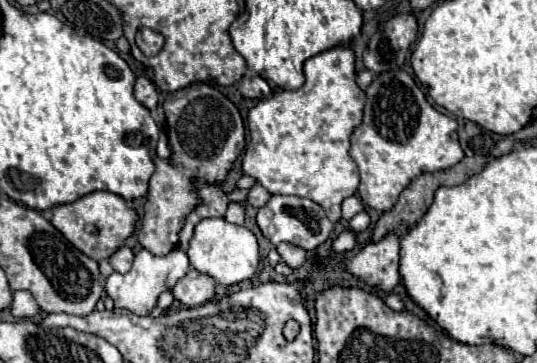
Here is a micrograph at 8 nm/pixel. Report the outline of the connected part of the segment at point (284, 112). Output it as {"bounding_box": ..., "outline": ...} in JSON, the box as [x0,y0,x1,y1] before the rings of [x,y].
{"bounding_box":[241,44,365,222],"outline":[[[349,44],[321,52],[305,64],[305,84],[299,90],[275,92],[269,100],[259,102],[247,114],[251,142],[247,144],[241,170],[245,176],[255,178],[269,194],[293,194],[309,198],[325,208],[327,218],[337,222],[341,218],[341,202],[357,192],[359,172],[349,156],[349,136],[361,124],[365,94],[355,82],[355,56]]]}

